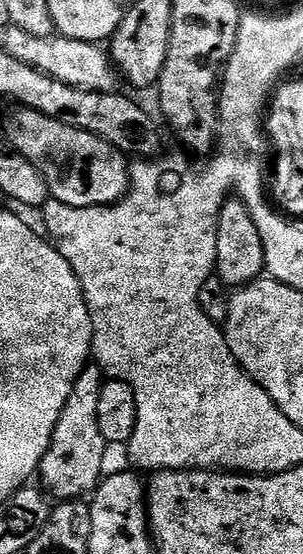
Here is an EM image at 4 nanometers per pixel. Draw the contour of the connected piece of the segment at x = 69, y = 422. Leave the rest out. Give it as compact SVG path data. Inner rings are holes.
M97 364L87 365L72 388L72 396L68 396L68 404L64 404L64 412L60 412L56 432L52 432L50 447L40 467L41 485L55 499L85 499L98 489L104 477L102 465L106 462L108 443L104 440L104 432L100 432L100 392L103 385L102 369Z

